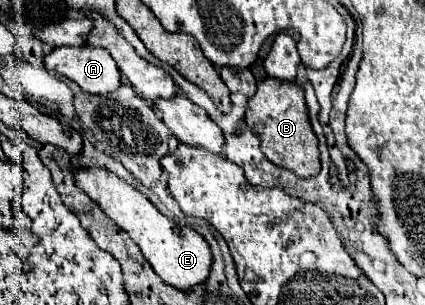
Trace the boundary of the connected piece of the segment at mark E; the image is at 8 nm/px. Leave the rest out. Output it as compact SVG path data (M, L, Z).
M85 167L85 169L73 169L73 181L77 187L87 193L101 211L111 217L143 251L145 259L151 263L155 273L169 285L177 289L191 289L197 283L203 283L209 275L211 265L211 251L207 241L193 231L191 227L179 227L171 219L167 219L163 213L157 211L157 207L133 185L119 179L109 169L101 167Z

